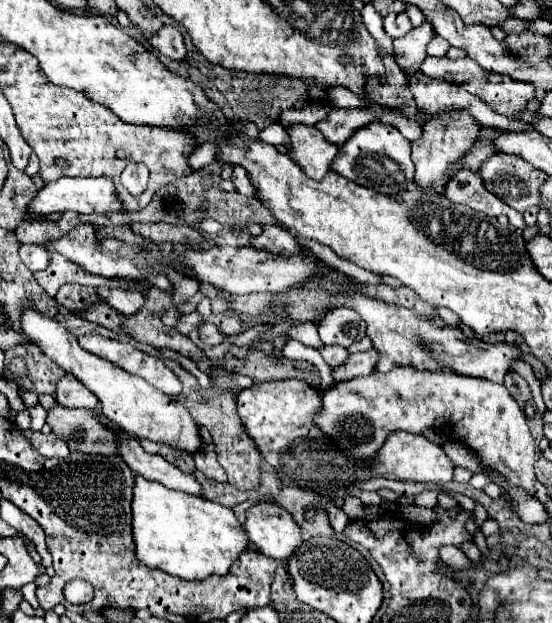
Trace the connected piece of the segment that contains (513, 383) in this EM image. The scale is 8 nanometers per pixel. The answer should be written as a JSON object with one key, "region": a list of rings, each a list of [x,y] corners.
{"region":[[[509,371],[505,375],[505,387],[509,389],[509,393],[517,399],[517,401],[531,401],[531,393],[529,387],[525,383],[525,379],[521,375],[517,375],[515,371]]]}

